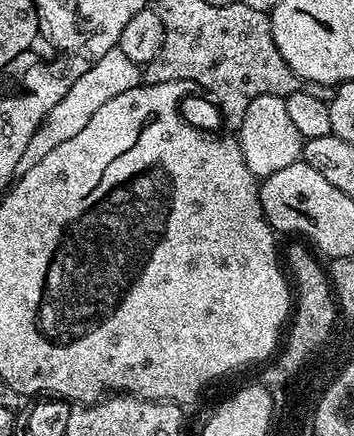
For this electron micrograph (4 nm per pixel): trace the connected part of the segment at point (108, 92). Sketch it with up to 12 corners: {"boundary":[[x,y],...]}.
{"boundary":[[117,46],[72,81],[20,156],[44,161],[95,113],[143,83]]}

